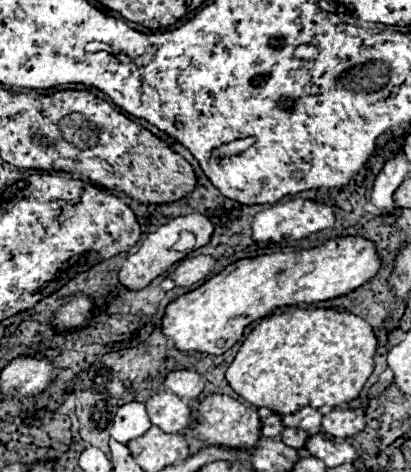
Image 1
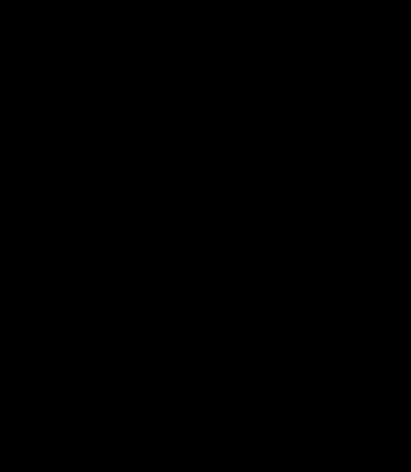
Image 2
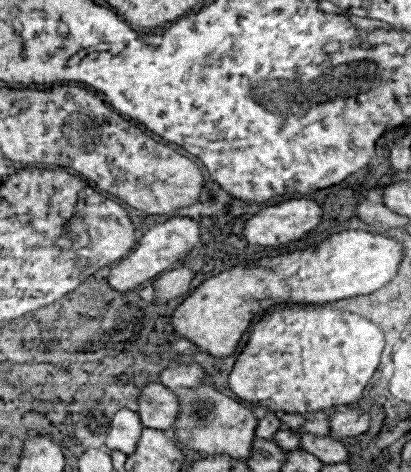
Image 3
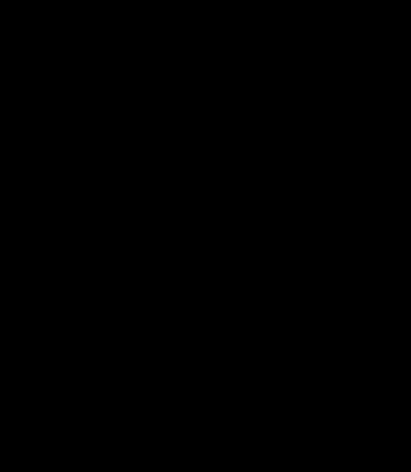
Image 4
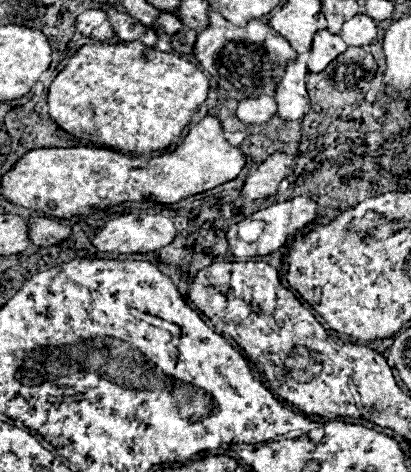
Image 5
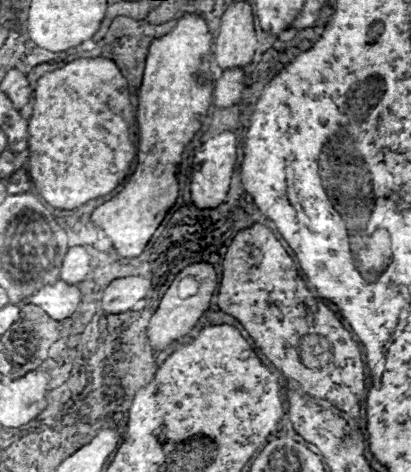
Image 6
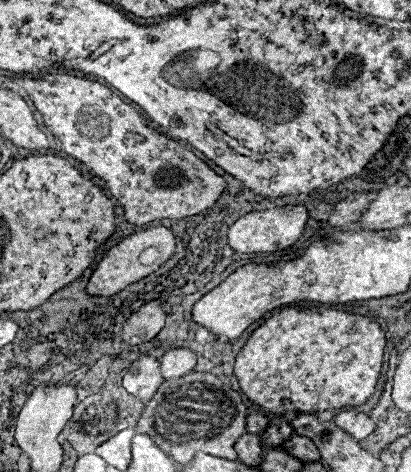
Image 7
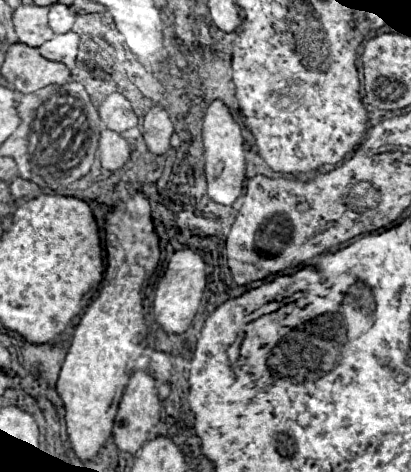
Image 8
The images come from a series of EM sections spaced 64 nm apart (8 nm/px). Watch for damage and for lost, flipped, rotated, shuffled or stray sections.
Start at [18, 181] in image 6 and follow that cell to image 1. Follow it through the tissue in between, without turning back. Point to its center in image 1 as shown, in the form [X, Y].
[273, 427]

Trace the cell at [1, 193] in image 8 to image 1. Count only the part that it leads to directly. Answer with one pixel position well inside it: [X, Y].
[293, 437]

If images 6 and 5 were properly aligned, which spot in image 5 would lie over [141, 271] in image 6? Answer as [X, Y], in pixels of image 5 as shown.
[251, 179]

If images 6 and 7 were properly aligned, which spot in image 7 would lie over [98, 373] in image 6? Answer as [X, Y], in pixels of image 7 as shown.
[69, 343]

